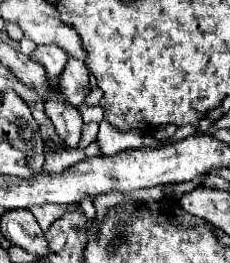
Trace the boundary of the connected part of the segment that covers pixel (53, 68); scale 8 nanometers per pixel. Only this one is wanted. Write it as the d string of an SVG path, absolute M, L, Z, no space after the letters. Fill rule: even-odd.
M35 47L35 51L31 53L31 57L41 63L47 71L47 79L51 79L51 83L57 83L63 67L67 65L67 53L59 47Z

